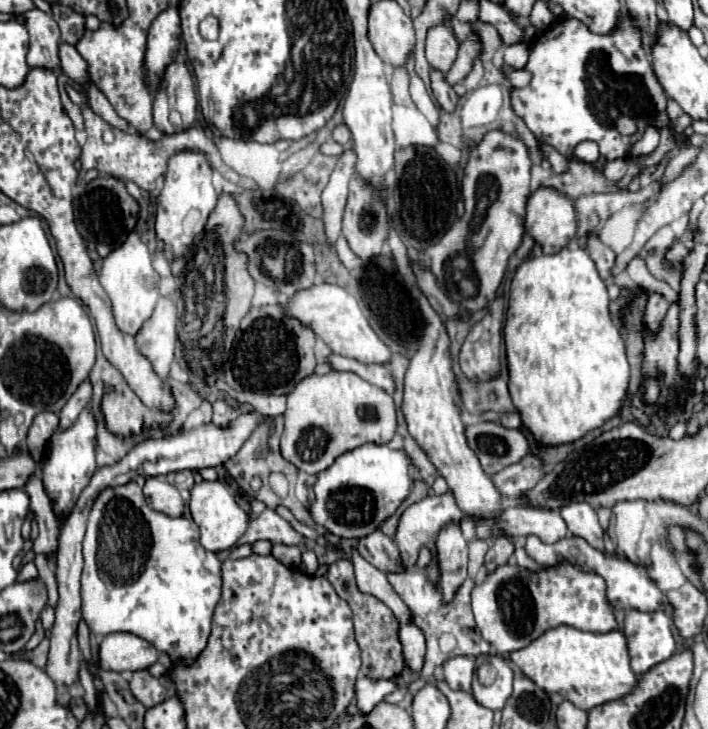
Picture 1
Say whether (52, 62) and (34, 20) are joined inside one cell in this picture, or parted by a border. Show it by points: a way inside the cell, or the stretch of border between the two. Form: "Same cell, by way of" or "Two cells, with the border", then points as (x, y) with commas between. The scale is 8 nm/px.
Same cell, by way of (52, 51)

